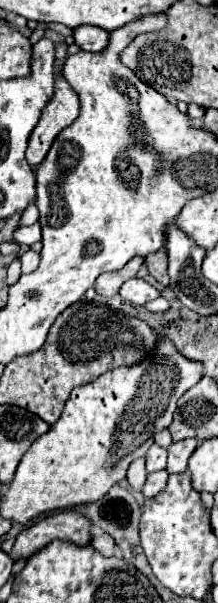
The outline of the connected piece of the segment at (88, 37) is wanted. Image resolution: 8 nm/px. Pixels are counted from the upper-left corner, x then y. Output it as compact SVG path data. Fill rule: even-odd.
M82 25L82 27L74 29L74 41L84 51L102 51L108 45L108 41L110 41L110 33L98 29L98 27Z

